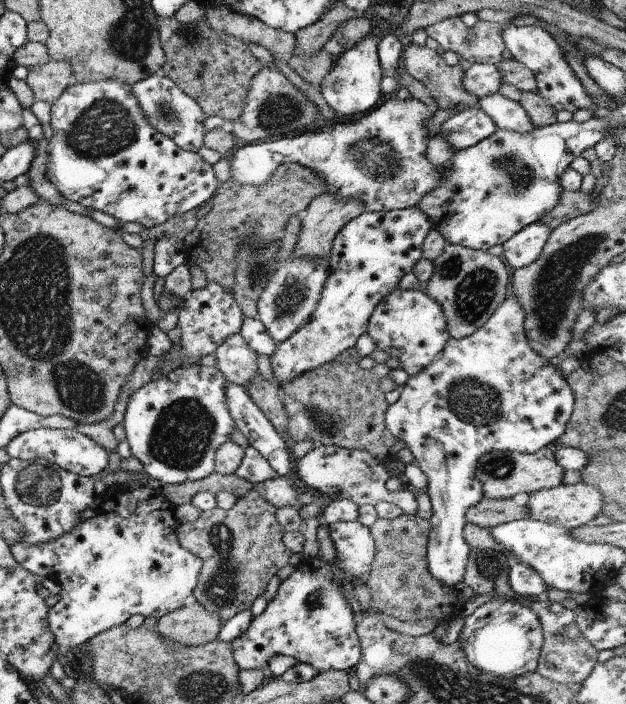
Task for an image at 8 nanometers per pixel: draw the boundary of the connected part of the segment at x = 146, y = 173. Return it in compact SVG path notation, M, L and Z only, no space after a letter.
M112 79L73 83L67 86L50 106L51 138L46 142L44 178L67 203L76 203L92 211L103 212L120 223L137 222L137 224L148 229L165 222L169 218L176 218L187 214L187 212L197 210L215 193L217 186L219 186L220 181L217 180L211 165L201 160L196 152L180 150L171 141L171 138L159 133L154 127L151 127L151 124L148 124L143 112L139 109L139 104L131 93L129 84L121 84L121 82Z

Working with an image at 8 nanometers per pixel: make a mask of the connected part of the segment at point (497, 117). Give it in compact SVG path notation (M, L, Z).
M497 91L479 98L477 107L493 122L496 129L523 133L534 128L519 104L504 98Z

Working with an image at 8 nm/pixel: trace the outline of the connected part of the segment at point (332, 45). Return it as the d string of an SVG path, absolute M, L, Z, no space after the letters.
M363 16L357 19L350 19L340 25L331 36L331 39L325 42L322 47L327 54L336 60L342 53L345 53L353 45L357 45L364 37L367 37L375 29L372 28L370 20Z

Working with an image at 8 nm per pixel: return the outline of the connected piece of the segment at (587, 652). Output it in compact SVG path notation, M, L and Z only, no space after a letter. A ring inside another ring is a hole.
M545 592L535 602L522 604L533 610L542 627L542 648L538 657L536 673L555 683L583 683L597 664L597 650L587 642L575 625L575 614L560 603L549 602Z

